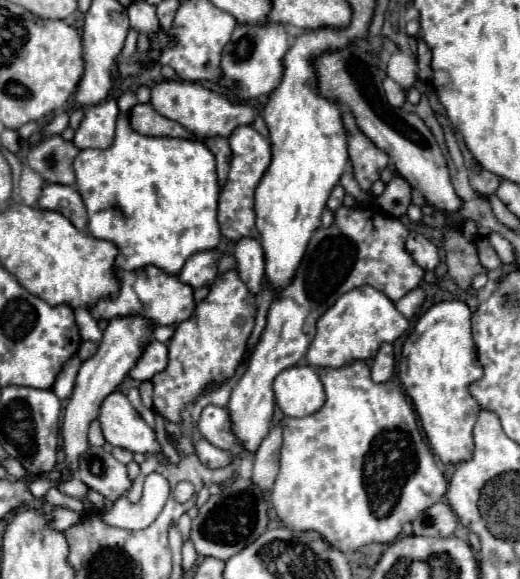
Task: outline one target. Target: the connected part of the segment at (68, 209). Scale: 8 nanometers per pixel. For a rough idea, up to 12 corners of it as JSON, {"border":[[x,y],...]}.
{"border":[[48,184],[40,208],[58,210],[78,230],[86,228],[86,206],[72,186]]}

